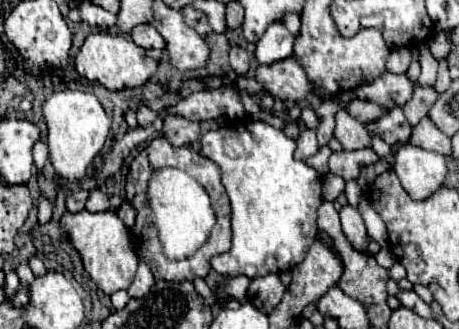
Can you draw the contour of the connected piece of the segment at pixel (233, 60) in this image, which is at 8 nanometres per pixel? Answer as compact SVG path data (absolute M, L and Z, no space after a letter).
M232 46L230 50L230 66L234 68L236 74L246 74L248 72L248 54L240 46Z

